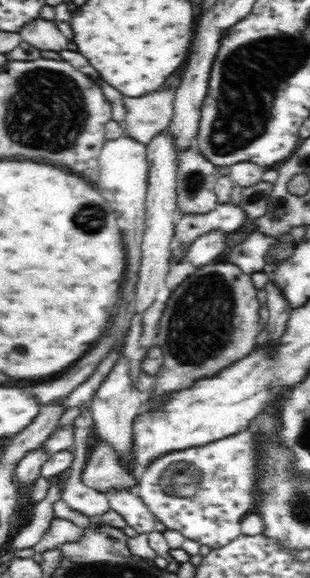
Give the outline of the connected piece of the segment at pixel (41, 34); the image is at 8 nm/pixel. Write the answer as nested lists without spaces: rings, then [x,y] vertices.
[[[35,19],[30,24],[21,27],[21,37],[26,44],[37,48],[38,51],[67,51],[69,50],[69,39],[59,31],[55,21],[47,19]]]

